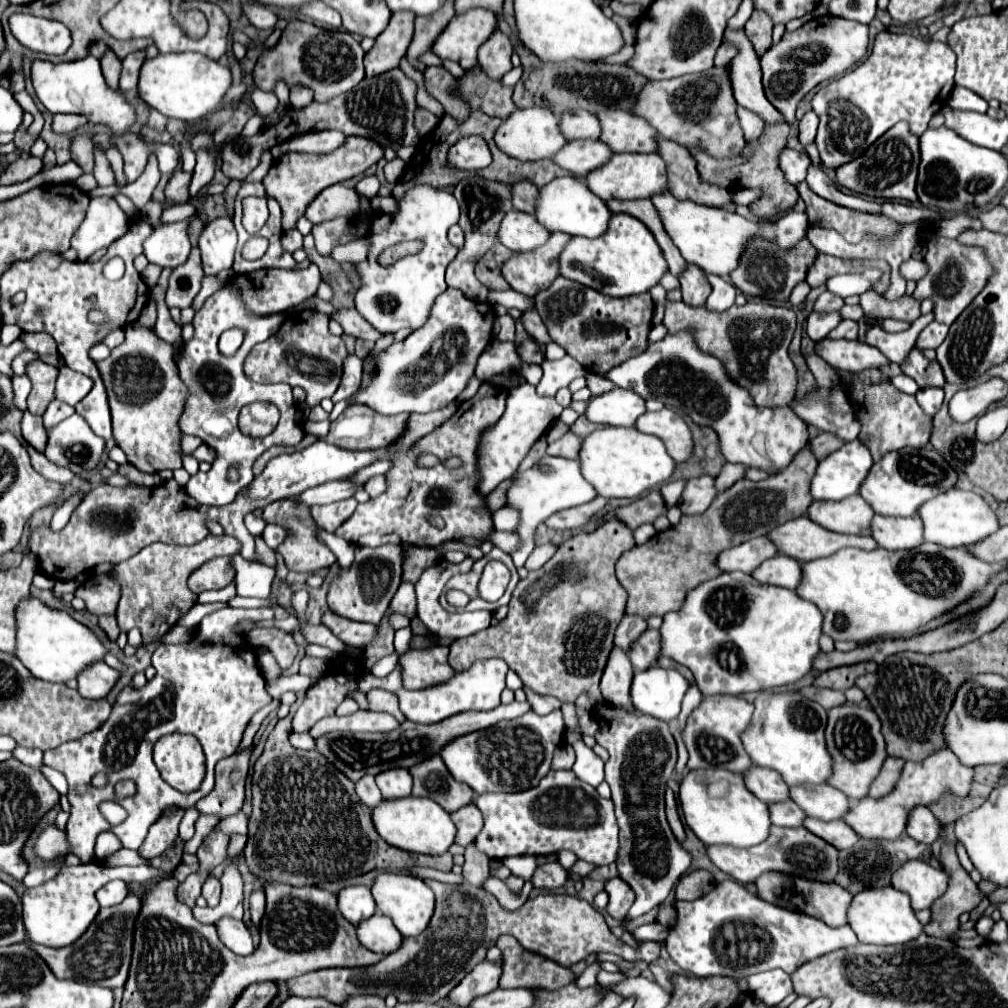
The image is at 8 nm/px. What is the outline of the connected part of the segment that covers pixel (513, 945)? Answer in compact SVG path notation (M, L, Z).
M502 935L496 947L500 947L504 955L500 989L522 987L522 989L556 991L576 981L576 975L572 969L562 967L542 955L526 951L510 935Z

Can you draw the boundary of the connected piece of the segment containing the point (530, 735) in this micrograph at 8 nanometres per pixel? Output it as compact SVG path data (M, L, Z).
M556 709L544 717L528 711L512 721L500 721L488 729L454 739L442 749L440 755L452 777L470 785L478 795L486 791L526 791L536 787L538 781L550 771L552 755L564 741L564 731L562 711Z

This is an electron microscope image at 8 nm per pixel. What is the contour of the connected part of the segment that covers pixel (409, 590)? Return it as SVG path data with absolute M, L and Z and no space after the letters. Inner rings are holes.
M402 583L390 603L390 609L394 609L394 613L402 613L408 619L412 619L416 615L416 594L412 583Z

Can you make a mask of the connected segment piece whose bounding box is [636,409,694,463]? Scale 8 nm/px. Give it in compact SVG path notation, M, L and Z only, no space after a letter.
M662 409L656 413L644 413L636 421L636 429L642 433L660 437L676 463L684 463L692 457L694 437L692 437L690 427L684 423L684 419L678 413L670 409Z

